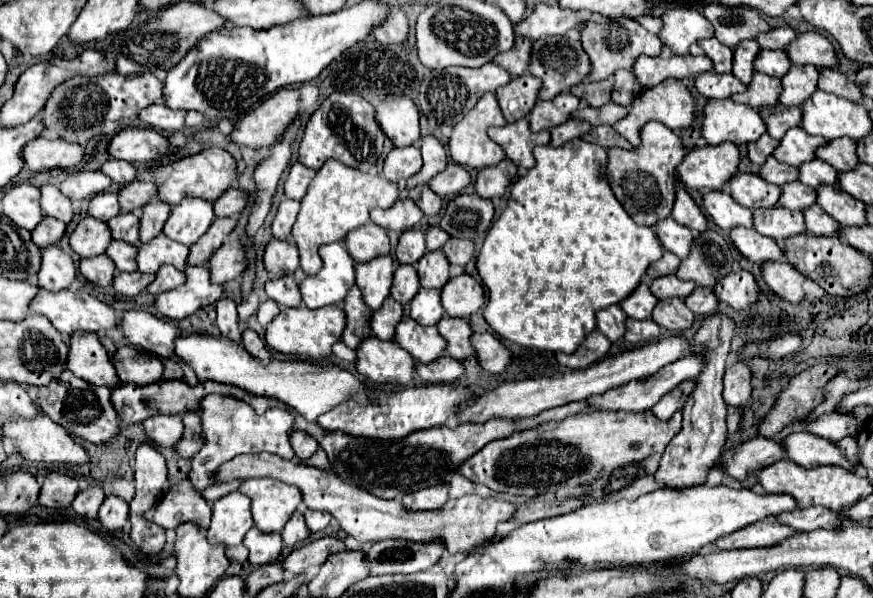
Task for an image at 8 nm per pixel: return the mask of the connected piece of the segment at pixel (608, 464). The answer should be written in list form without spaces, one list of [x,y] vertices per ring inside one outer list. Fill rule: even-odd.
[[[590,410],[578,416],[570,416],[562,422],[546,422],[536,430],[522,430],[508,438],[492,440],[474,456],[464,460],[458,466],[458,474],[466,476],[474,484],[484,484],[494,492],[506,492],[512,496],[534,496],[556,492],[558,488],[572,488],[580,484],[588,484],[596,478],[610,476],[616,468],[622,468],[632,462],[640,462],[650,456],[654,450],[664,452],[668,442],[680,432],[682,416],[676,414],[670,420],[658,420],[652,412],[610,412],[610,410]],[[632,444],[638,444],[638,450],[632,450]]]

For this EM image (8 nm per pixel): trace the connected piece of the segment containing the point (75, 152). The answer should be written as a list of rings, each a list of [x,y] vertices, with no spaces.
[[[42,136],[34,138],[22,148],[22,160],[28,170],[44,172],[52,168],[72,168],[84,156],[80,144],[70,144],[66,140],[46,140]]]

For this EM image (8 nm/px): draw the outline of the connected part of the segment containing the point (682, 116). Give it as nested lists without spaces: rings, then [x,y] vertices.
[[[666,78],[652,88],[642,88],[640,94],[628,106],[628,114],[622,120],[618,120],[612,128],[620,136],[624,136],[632,146],[638,146],[640,144],[640,128],[650,120],[658,120],[672,130],[682,130],[684,126],[692,124],[692,120],[694,120],[694,100],[692,100],[692,94],[688,92],[688,88],[680,80]]]

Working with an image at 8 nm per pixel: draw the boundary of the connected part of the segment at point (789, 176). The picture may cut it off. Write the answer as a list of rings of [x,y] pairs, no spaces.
[[[768,156],[766,162],[760,166],[760,178],[764,178],[770,184],[782,186],[786,184],[786,180],[798,180],[798,168],[790,166],[790,164],[780,164],[778,160],[774,160],[774,156]]]

